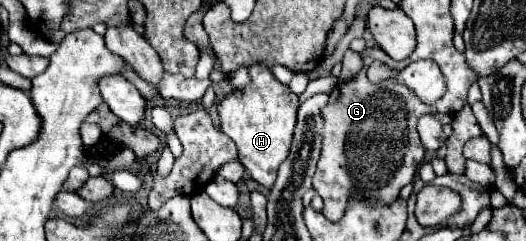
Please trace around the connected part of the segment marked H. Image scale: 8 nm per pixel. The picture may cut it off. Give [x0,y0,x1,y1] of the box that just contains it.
[220,63,298,187]

